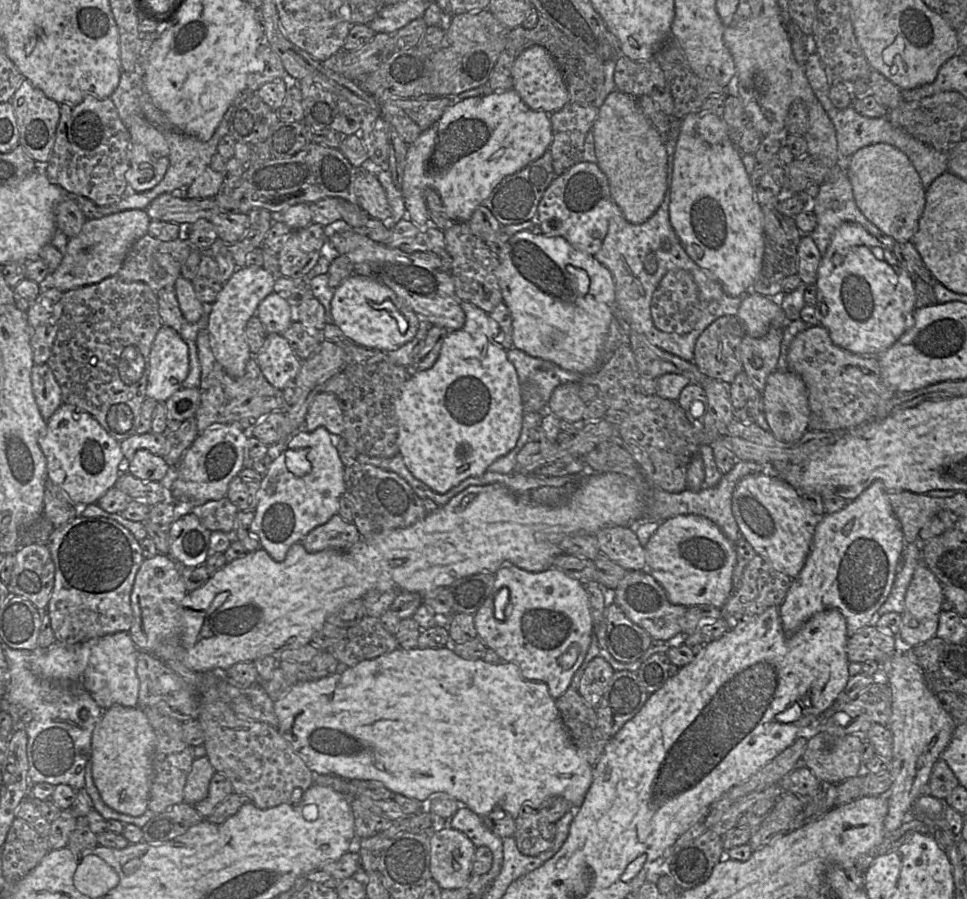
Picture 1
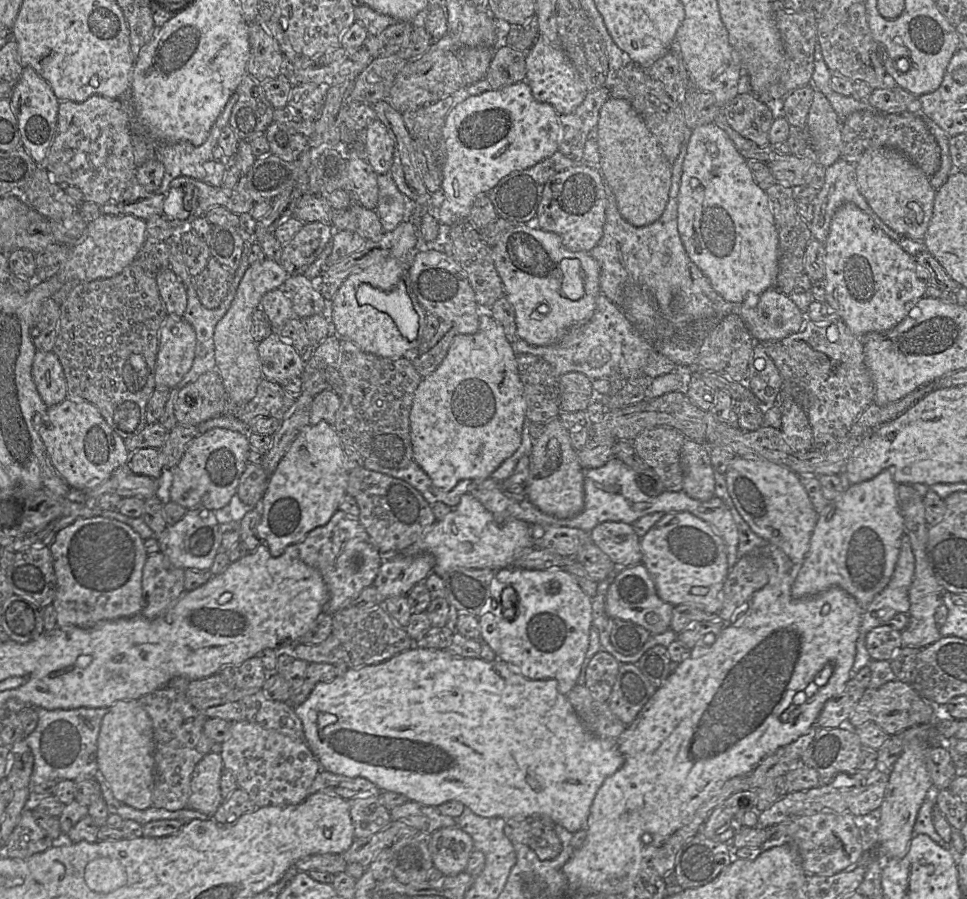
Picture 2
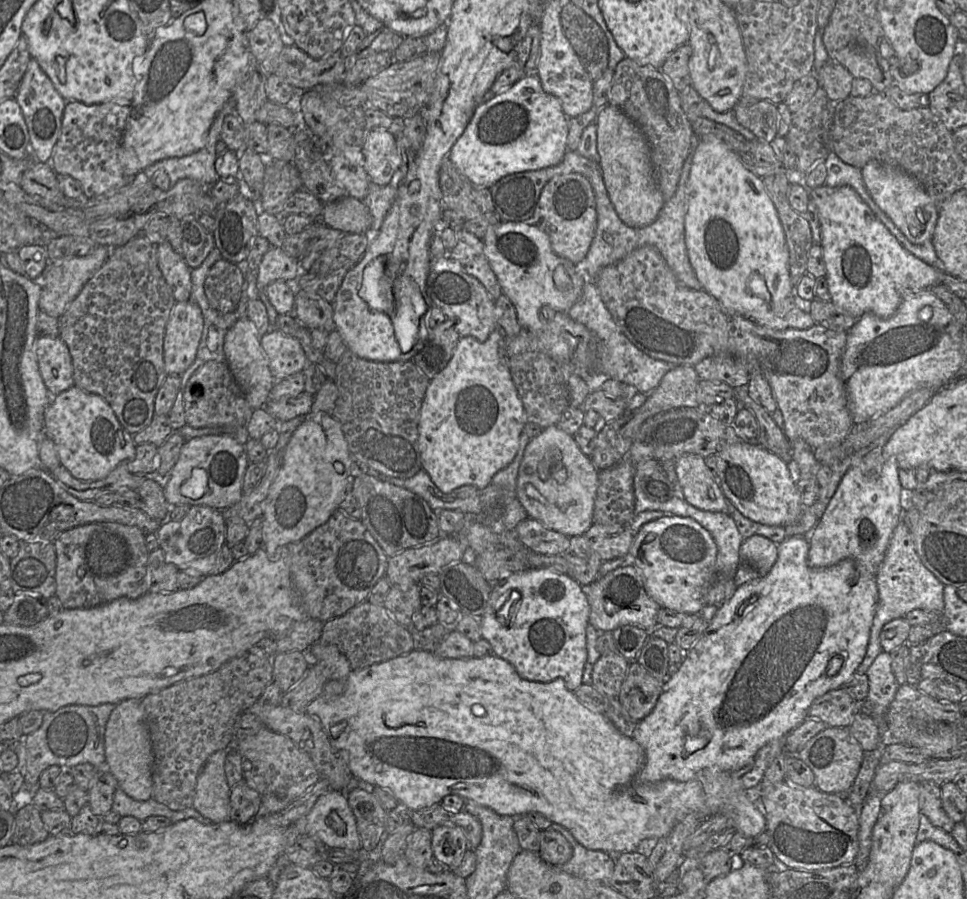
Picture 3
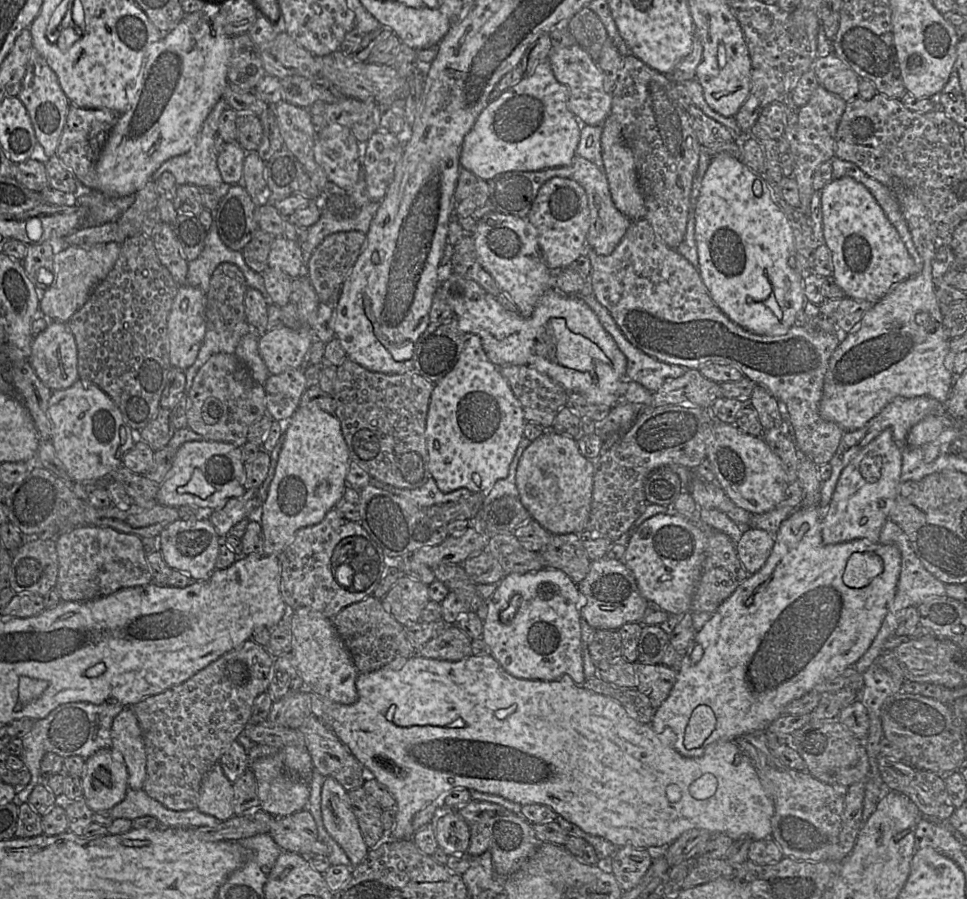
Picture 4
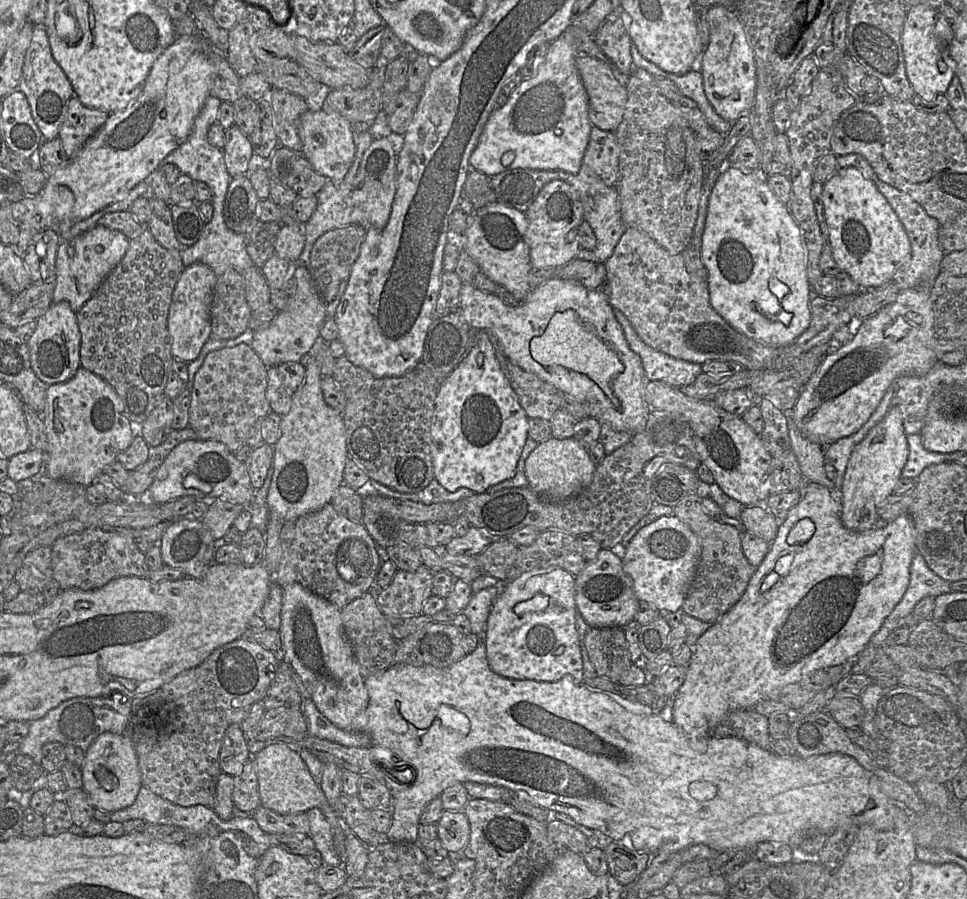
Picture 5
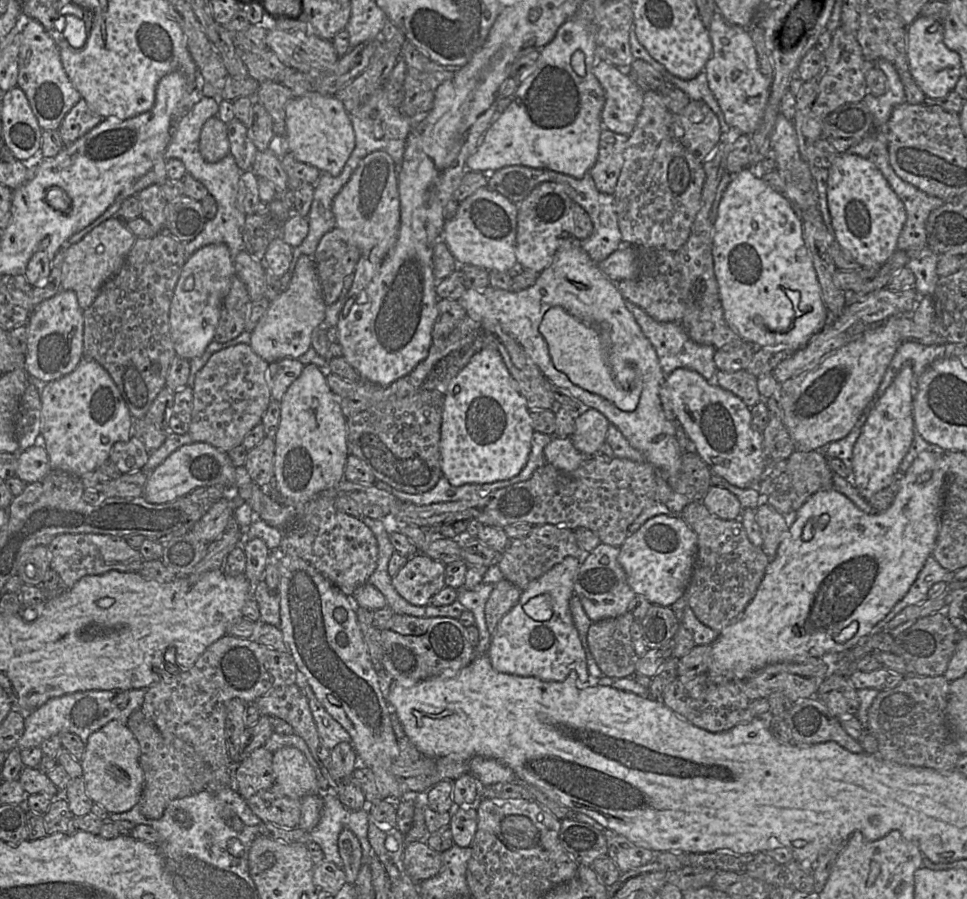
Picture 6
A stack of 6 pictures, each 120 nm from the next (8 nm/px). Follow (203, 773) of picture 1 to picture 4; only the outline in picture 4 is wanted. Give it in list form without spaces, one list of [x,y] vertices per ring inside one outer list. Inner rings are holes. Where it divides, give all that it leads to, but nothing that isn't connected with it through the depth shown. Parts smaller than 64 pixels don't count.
[[[220,763],[204,776],[197,809],[222,822],[235,816],[233,783],[226,777]]]

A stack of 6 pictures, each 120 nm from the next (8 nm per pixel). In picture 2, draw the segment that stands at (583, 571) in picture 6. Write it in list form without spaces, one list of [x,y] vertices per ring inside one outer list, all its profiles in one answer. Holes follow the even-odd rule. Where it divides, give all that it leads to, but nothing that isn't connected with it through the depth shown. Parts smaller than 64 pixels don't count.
[[[642,563],[622,568],[607,590],[606,614],[612,619],[623,619],[640,625],[651,635],[661,634],[670,629],[673,609],[673,605],[663,601],[658,596],[654,582]]]

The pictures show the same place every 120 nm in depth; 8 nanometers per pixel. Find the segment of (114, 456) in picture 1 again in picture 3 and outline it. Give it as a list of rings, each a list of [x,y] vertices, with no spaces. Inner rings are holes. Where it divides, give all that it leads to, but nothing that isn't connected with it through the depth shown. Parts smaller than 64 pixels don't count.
[[[76,385],[52,396],[44,412],[44,429],[45,435],[55,444],[60,465],[76,479],[103,479],[136,454],[133,435],[123,428],[108,402]]]

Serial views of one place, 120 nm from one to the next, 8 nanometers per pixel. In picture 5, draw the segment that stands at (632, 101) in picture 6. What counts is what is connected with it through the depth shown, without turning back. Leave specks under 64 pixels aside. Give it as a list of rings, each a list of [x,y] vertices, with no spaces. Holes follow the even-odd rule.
[[[579,55],[575,66],[588,95],[591,124],[615,132],[627,103],[626,86],[616,79],[606,63],[594,57]]]

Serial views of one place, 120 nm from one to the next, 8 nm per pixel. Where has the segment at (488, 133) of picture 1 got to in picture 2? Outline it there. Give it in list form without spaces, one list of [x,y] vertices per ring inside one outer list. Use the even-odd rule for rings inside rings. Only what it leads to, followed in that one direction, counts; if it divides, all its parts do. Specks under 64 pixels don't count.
[[[524,80],[498,90],[486,91],[480,95],[469,96],[462,102],[454,105],[446,116],[445,123],[442,128],[442,136],[445,144],[445,161],[442,164],[442,183],[438,200],[438,208],[433,211],[425,212],[419,223],[420,237],[424,244],[433,244],[440,235],[440,224],[442,227],[450,227],[461,221],[468,220],[472,205],[479,195],[487,194],[494,188],[501,179],[512,173],[513,171],[524,170],[537,164],[538,162],[550,157],[558,151],[559,145],[559,114],[554,107],[548,103],[538,102],[532,95],[528,83]]]

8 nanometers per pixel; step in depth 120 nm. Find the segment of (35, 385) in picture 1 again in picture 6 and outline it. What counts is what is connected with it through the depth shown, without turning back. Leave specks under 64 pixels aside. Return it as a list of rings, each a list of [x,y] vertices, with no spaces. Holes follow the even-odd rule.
[[[60,290],[55,296],[42,301],[27,321],[27,349],[24,369],[28,376],[42,384],[71,373],[83,358],[83,311],[76,293]]]

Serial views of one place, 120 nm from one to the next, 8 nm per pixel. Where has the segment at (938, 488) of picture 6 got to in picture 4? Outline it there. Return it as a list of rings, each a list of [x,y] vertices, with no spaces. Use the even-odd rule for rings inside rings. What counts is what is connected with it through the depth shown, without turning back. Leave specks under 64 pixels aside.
[[[800,455],[798,464],[798,481],[800,482],[804,498],[787,519],[780,525],[776,536],[776,541],[770,556],[764,566],[756,573],[749,575],[744,582],[727,598],[719,608],[713,613],[712,617],[706,622],[702,629],[697,632],[686,649],[682,666],[678,672],[677,681],[667,697],[667,699],[656,709],[651,720],[650,726],[657,736],[660,736],[665,728],[670,728],[674,734],[673,749],[680,755],[688,758],[697,758],[703,755],[704,750],[711,743],[718,740],[732,741],[740,735],[756,731],[765,731],[767,727],[778,717],[784,714],[785,707],[793,700],[803,696],[817,685],[819,682],[834,678],[840,675],[848,667],[852,667],[869,649],[871,643],[876,637],[883,619],[885,618],[895,597],[897,583],[901,570],[901,554],[895,545],[883,545],[880,543],[871,543],[866,539],[856,539],[838,544],[825,544],[822,540],[821,529],[822,522],[826,514],[826,507],[821,507],[821,487],[822,481],[819,476],[819,466],[817,466],[809,457]],[[803,523],[809,525],[808,531],[803,536],[798,536],[798,529]],[[872,552],[879,555],[883,560],[883,571],[875,577],[866,587],[856,589],[850,588],[843,582],[843,574],[849,557],[853,553]],[[700,705],[710,707],[715,715],[716,725],[711,735],[698,748],[687,750],[684,748],[683,740],[685,728],[693,709]]]

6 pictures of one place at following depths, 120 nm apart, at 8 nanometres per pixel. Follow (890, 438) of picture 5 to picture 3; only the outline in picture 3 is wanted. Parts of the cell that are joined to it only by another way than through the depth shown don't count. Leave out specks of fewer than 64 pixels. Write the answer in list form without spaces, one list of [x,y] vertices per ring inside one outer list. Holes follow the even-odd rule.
[[[873,449],[847,471],[814,530],[804,535],[809,542],[808,563],[811,567],[829,567],[844,559],[851,559],[856,567],[864,567],[877,574],[894,529],[901,521],[905,499],[899,482],[897,460],[893,456],[885,458],[881,449]]]

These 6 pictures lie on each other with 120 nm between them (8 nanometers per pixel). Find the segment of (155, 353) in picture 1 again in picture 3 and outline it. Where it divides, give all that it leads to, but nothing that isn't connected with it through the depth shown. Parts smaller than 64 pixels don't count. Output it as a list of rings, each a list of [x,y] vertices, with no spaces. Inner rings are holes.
[[[193,301],[176,302],[166,324],[163,356],[168,375],[182,375],[194,362],[203,331],[200,307]]]

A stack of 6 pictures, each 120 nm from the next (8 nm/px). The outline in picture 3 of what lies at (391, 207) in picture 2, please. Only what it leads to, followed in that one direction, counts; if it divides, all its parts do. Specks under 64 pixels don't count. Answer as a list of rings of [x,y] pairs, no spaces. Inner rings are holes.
[[[395,180],[385,186],[377,185],[370,181],[368,193],[362,202],[367,206],[372,215],[372,224],[367,233],[370,237],[375,238],[379,229],[389,212],[397,194],[398,186],[401,181]]]

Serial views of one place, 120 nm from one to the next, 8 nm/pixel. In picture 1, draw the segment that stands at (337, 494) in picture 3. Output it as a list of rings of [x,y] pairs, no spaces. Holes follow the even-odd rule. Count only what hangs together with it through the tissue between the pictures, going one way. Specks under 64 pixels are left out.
[[[318,427],[312,432],[300,429],[290,436],[287,442],[277,442],[268,447],[267,453],[273,461],[258,490],[253,531],[259,536],[261,548],[275,561],[282,562],[293,544],[301,542],[313,529],[325,524],[338,513],[340,500],[345,491],[345,466],[335,446],[335,438],[324,427]]]

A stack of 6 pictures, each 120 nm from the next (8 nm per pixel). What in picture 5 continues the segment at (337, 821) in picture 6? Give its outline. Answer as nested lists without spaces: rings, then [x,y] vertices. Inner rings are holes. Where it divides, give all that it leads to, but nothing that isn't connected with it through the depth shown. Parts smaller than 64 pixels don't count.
[[[317,807],[306,812],[310,823],[310,837],[313,839],[315,848],[321,853],[326,865],[340,867],[343,861],[339,856],[334,843],[331,827],[324,814]]]

